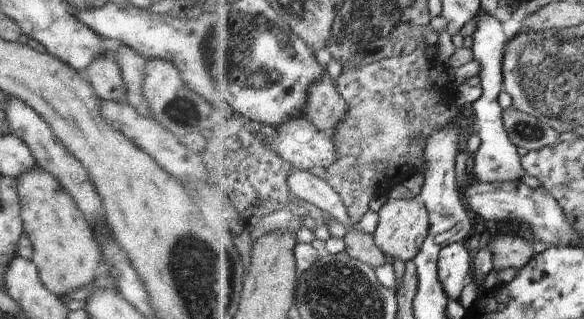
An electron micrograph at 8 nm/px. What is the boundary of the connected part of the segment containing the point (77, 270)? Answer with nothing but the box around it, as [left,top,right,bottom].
[16,165,102,301]

